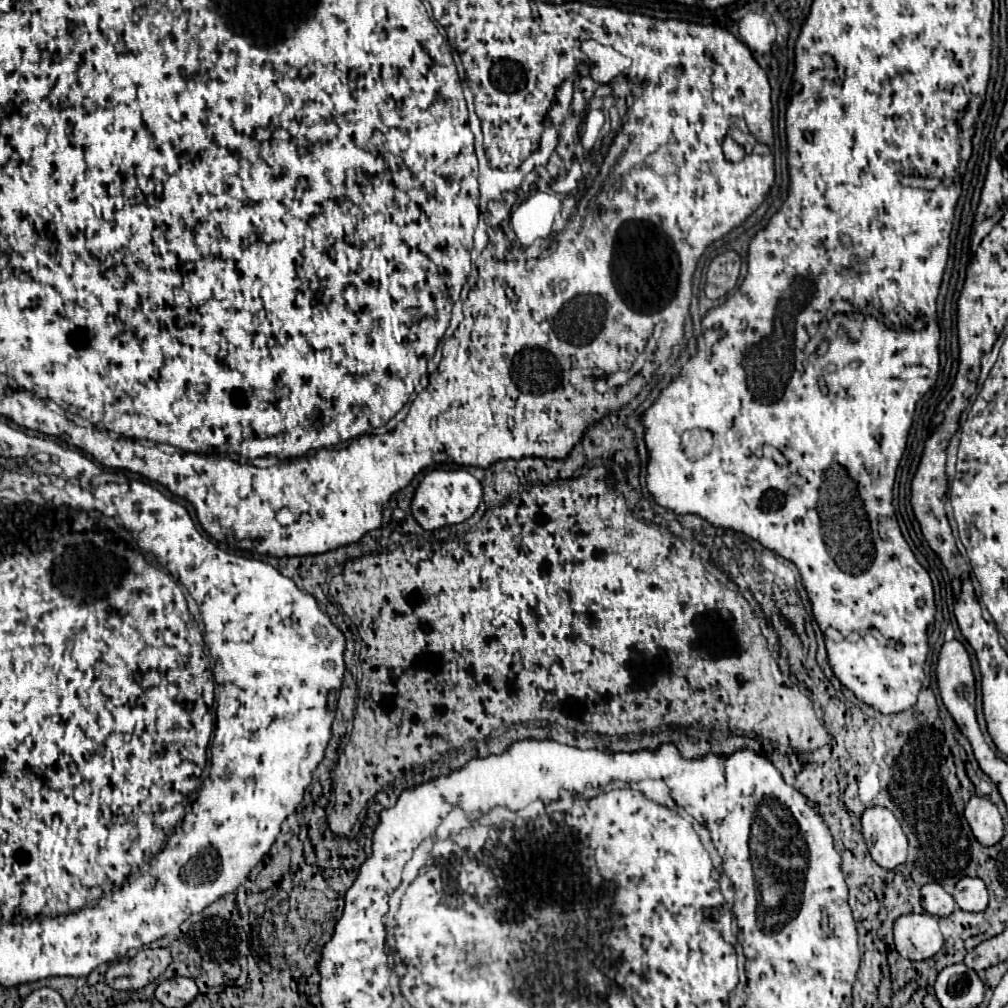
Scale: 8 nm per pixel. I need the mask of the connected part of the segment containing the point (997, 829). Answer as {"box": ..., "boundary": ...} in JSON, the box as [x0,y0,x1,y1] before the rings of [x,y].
{"box":[965,796,1003,846],"boundary":[[[971,796],[965,806],[965,818],[983,846],[993,846],[1003,838],[1003,818],[991,800]]]}

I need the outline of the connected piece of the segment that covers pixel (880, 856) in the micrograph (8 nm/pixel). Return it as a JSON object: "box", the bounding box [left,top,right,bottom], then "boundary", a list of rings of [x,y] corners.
{"box":[861,806,907,868],"boundary":[[[873,806],[861,816],[863,838],[871,858],[883,868],[897,868],[907,858],[907,836],[889,808]]]}

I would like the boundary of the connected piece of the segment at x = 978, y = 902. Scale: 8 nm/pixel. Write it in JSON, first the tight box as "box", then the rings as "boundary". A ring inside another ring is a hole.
{"box":[953,876,987,912],"boundary":[[[965,876],[957,882],[953,898],[961,910],[983,912],[987,908],[987,888],[981,878]]]}

